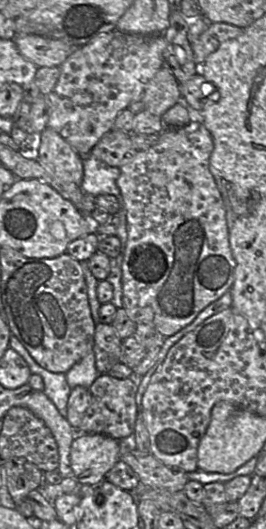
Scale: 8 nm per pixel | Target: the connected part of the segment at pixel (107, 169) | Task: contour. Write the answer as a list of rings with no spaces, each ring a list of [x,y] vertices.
[[[91,154],[83,158],[83,166],[81,190],[92,199],[102,194],[114,195],[118,200],[119,209],[125,209],[123,197],[117,185],[120,169],[101,162]]]

